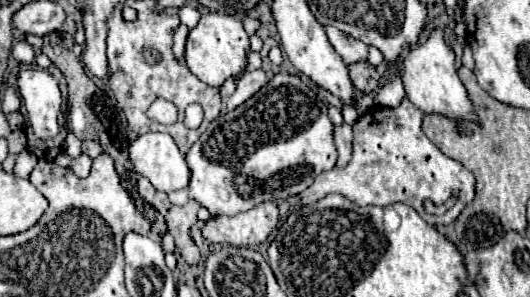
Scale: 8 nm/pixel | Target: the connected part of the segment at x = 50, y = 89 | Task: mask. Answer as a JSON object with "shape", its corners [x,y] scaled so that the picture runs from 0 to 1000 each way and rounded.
{"shape":[[[42,236],[34,242],[34,310],[45,337],[45,357],[53,370],[53,397],[60,418],[60,438],[72,465],[102,465],[109,418],[106,418],[106,391],[113,377],[113,303],[109,303],[109,269],[87,242],[87,236]]]}

